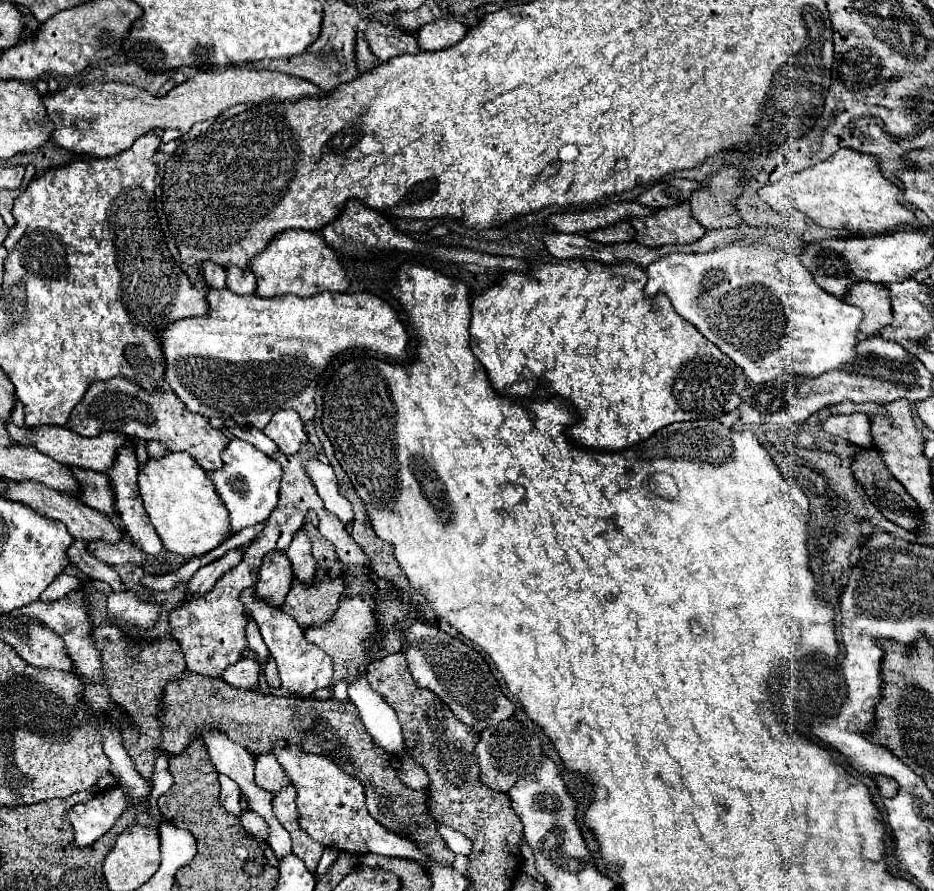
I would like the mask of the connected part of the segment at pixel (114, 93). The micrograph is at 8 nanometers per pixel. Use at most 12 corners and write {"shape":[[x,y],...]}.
{"shape":[[198,71],[164,97],[126,83],[44,97],[52,139],[114,157],[240,103],[300,101],[294,75]]}

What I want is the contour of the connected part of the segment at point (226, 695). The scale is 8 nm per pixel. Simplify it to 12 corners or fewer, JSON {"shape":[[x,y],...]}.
{"shape":[[184,671],[162,751],[222,727],[252,755],[278,739],[366,787],[370,815],[454,861],[426,791],[372,743],[350,701],[288,699]]}

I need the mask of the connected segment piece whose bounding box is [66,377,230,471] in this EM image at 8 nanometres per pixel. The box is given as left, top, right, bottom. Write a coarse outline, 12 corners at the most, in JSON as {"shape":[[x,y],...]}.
{"shape":[[122,377],[94,383],[66,427],[188,451],[206,471],[230,443],[170,389]]}

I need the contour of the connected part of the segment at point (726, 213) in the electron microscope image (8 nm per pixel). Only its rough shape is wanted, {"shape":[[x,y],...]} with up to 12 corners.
{"shape":[[724,167],[690,197],[708,231],[738,227],[744,171]]}

